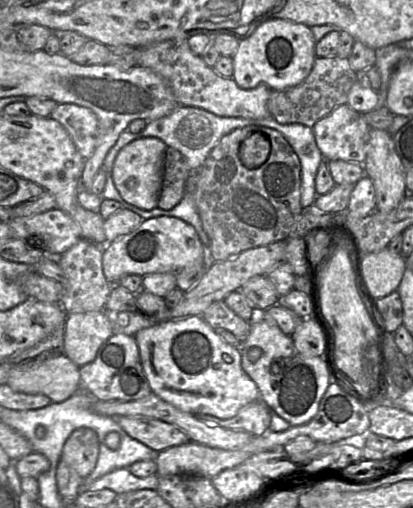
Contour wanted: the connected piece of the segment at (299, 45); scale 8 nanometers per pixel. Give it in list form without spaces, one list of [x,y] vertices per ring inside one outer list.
[[[272,18],[259,23],[248,37],[239,39],[233,55],[232,78],[242,89],[266,85],[271,90],[284,90],[300,84],[311,72],[316,41],[311,28],[303,23]]]

